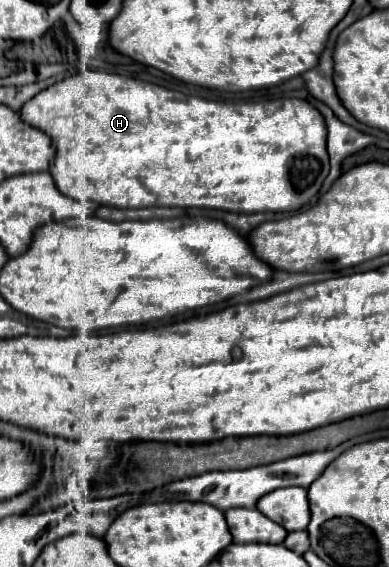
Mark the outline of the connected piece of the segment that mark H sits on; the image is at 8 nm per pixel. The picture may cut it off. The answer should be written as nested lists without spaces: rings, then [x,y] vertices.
[[[83,71],[37,93],[23,105],[21,117],[51,135],[57,149],[51,175],[57,175],[57,189],[77,201],[95,201],[121,209],[207,207],[237,213],[293,211],[317,195],[329,173],[325,119],[305,99],[219,103],[133,77]]]

